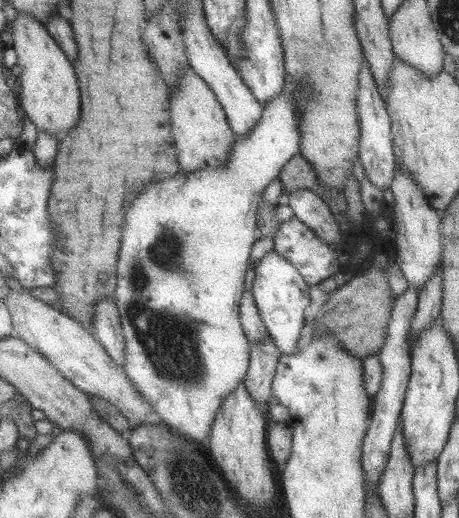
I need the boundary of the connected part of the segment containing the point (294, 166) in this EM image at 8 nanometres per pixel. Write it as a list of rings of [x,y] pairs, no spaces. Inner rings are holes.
[[[300,154],[293,155],[279,175],[283,192],[291,194],[299,190],[316,189],[318,180],[311,164]]]

